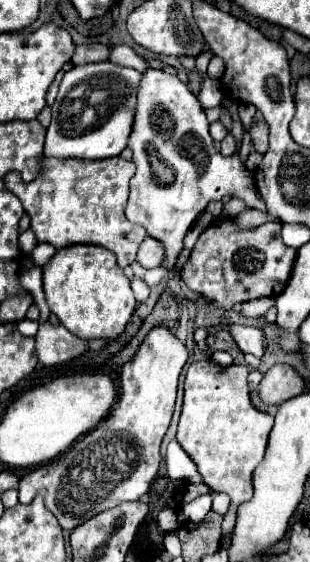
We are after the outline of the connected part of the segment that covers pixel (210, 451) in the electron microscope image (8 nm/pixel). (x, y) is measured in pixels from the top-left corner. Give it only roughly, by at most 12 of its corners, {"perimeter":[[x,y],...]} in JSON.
{"perimeter":[[246,365],[188,367],[176,441],[230,497],[254,495],[274,417]]}

